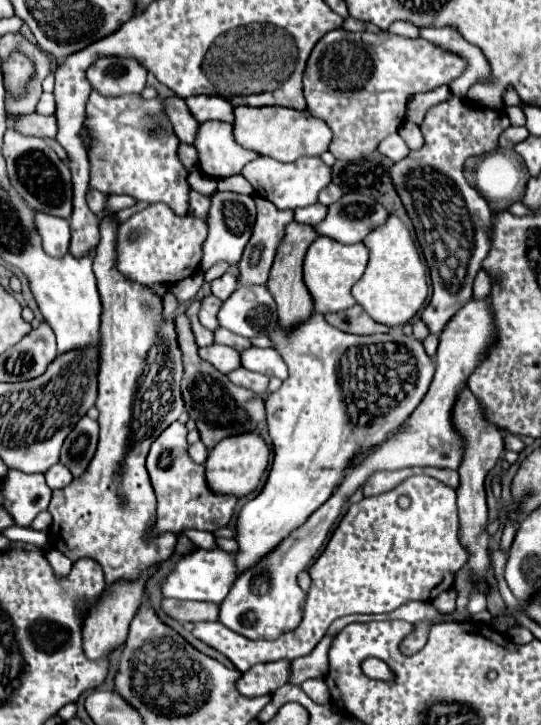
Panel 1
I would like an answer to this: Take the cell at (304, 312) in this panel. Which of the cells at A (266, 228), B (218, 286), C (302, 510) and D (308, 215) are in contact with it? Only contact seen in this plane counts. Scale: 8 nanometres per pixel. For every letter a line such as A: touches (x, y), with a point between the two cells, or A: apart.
A: touches (277, 250)
B: apart
C: touches (296, 325)
D: touches (305, 223)

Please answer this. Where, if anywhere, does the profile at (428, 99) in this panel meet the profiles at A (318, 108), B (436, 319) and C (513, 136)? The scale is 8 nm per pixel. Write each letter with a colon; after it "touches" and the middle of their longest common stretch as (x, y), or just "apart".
A: touches (420, 92)
B: touches (433, 106)
C: apart

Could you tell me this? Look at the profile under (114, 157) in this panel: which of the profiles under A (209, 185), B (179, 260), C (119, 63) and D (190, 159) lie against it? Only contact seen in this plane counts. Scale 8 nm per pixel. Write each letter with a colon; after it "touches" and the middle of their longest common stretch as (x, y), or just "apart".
A: touches (188, 181)
B: touches (169, 207)
C: touches (113, 95)
D: touches (181, 160)

